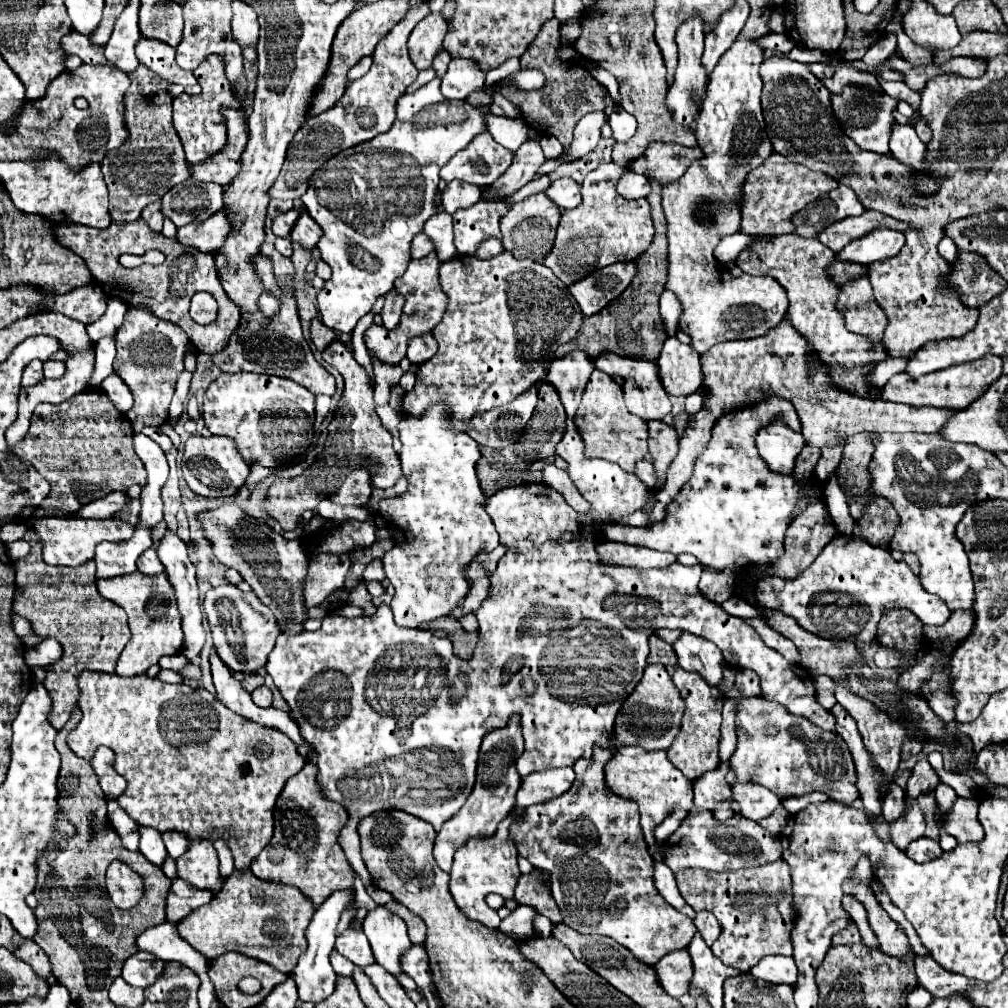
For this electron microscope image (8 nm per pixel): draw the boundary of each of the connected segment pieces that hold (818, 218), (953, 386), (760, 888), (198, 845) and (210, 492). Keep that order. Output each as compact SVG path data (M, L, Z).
M839 184L831 194L821 194L811 206L807 206L807 210L801 210L801 214L795 216L795 232L805 238L815 238L823 226L847 216L861 216L863 210L857 194L849 186Z
M985 354L975 362L965 362L959 366L949 366L947 370L937 370L935 374L925 374L923 378L909 378L907 374L895 374L887 386L881 390L881 398L889 402L901 402L909 406L935 406L935 408L967 408L971 402L981 398L987 388L1003 374L1001 358L993 354Z
M779 860L771 866L735 872L709 872L699 868L685 868L675 872L677 888L685 902L695 910L715 914L721 934L711 946L713 954L727 966L749 972L763 956L781 954L791 956L791 930L795 926L791 872L787 862Z
M191 840L191 846L185 856L177 860L177 874L181 880L197 888L209 888L217 892L223 880L219 876L219 860L213 842Z
M191 436L185 442L183 478L185 478L187 486L199 496L205 496L205 498L229 498L229 496L235 496L243 488L249 472L251 472L249 464L235 450L235 444L231 442L231 438Z

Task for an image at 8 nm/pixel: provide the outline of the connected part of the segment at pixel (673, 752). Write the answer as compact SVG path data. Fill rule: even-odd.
M675 668L673 672L673 682L679 688L681 698L685 700L685 714L681 718L681 728L679 734L675 738L675 742L671 744L671 748L667 750L667 758L671 764L675 764L687 780L697 780L699 776L703 776L709 770L717 770L719 768L719 726L721 726L721 710L723 710L723 696L717 688L707 686L707 682L703 682L703 678L699 678L699 674L689 674L683 668Z

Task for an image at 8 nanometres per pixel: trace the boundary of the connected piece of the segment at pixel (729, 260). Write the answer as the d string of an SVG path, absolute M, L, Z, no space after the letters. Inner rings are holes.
M743 232L725 236L717 248L715 248L715 258L719 264L723 264L727 270L731 270L735 266L735 254L739 254L739 250L743 250L743 246L747 246L747 242L753 242L755 236L747 236Z

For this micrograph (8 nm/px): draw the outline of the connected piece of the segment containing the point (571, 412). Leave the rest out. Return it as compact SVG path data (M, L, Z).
M575 350L563 358L553 358L547 372L541 376L541 382L547 382L557 390L568 418L575 417L593 370L593 360L587 358L587 354Z

